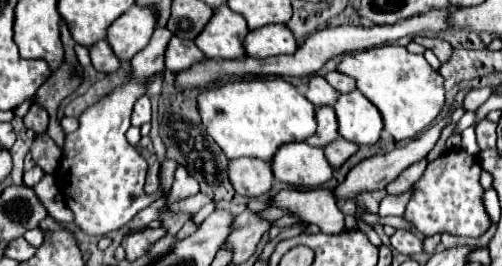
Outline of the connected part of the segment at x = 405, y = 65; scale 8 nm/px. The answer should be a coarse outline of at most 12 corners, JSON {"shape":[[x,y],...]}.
{"shape":[[386,44],[336,70],[378,108],[396,142],[444,106],[444,78],[422,54]]}

